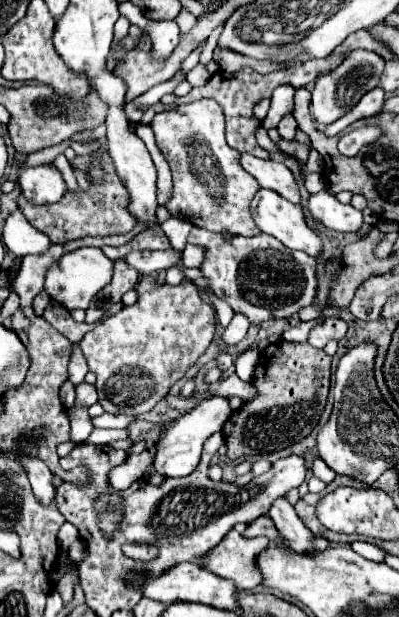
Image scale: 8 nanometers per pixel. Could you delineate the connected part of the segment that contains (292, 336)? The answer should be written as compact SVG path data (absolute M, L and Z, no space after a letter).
M319 316L319 318L311 320L311 322L299 322L297 326L293 326L293 328L289 328L289 330L283 332L283 340L287 340L287 342L307 342L309 330L311 330L313 326L317 326L321 320L325 320L325 318Z

